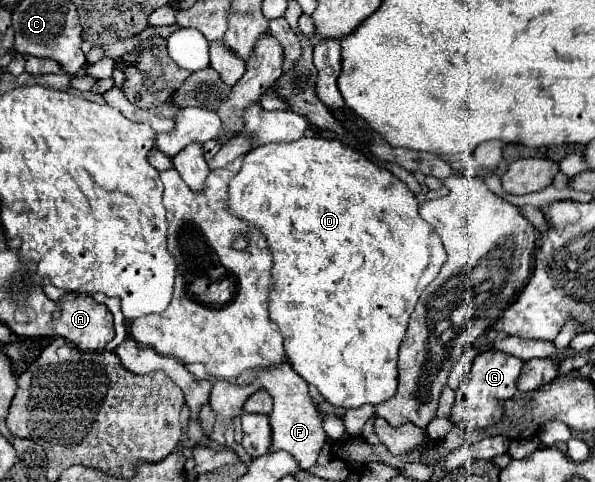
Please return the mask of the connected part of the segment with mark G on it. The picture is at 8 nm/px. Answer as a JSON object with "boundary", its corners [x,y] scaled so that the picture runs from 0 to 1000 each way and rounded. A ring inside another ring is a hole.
{"boundary":[[[829,726],[829,730],[802,734],[788,780],[775,795],[771,809],[765,811],[758,876],[782,888],[785,896],[798,896],[802,888],[815,888],[839,876],[839,867],[845,863],[839,830],[859,826],[869,813],[869,784],[876,776],[876,759],[879,759],[879,747],[852,730]]]}

